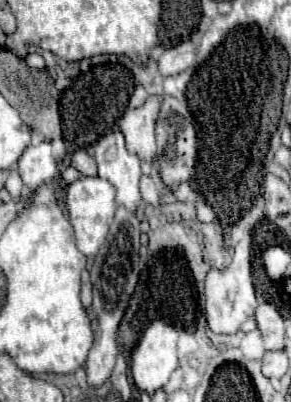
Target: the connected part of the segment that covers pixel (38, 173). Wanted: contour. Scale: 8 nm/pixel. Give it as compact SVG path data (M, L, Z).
M43 141L27 147L19 159L17 169L29 191L37 189L43 183L49 183L57 175L57 161L51 155L51 145Z

